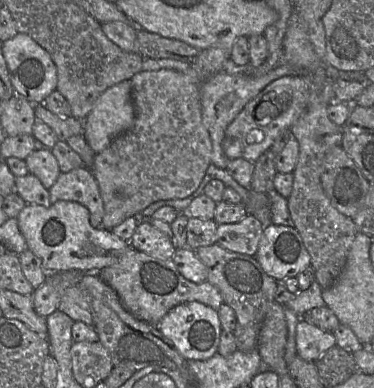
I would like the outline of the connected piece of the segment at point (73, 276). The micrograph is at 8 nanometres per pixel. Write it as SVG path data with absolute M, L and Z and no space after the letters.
M67 270L58 273L49 273L46 282L41 287L34 289L33 293L31 294L34 310L36 311L36 313L46 318L53 312L57 311L63 291L70 286L78 285L80 281L83 279L84 275L86 275L87 273L98 274L99 272L83 272L81 270Z

